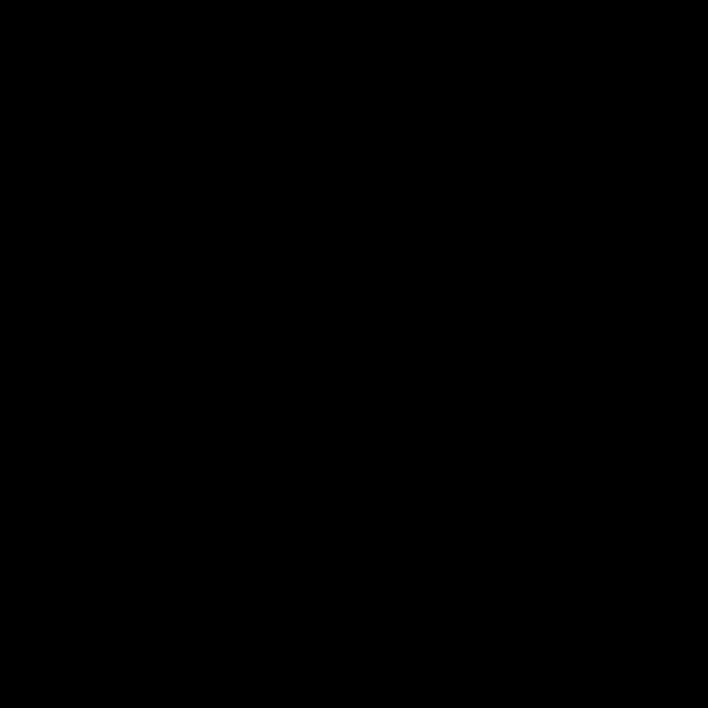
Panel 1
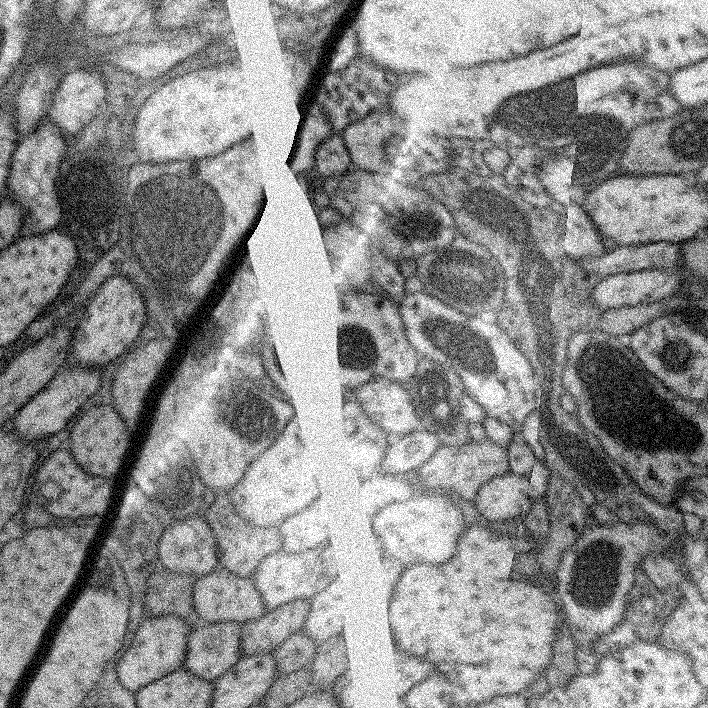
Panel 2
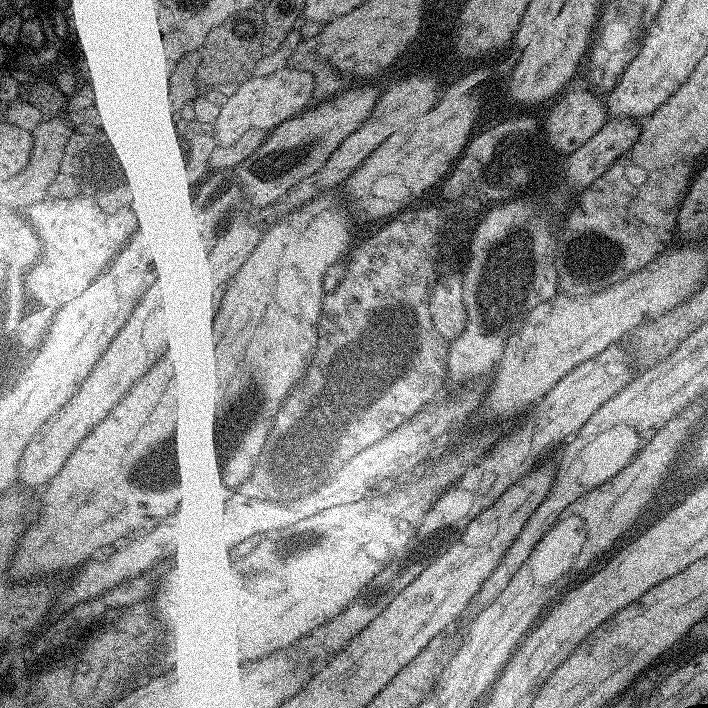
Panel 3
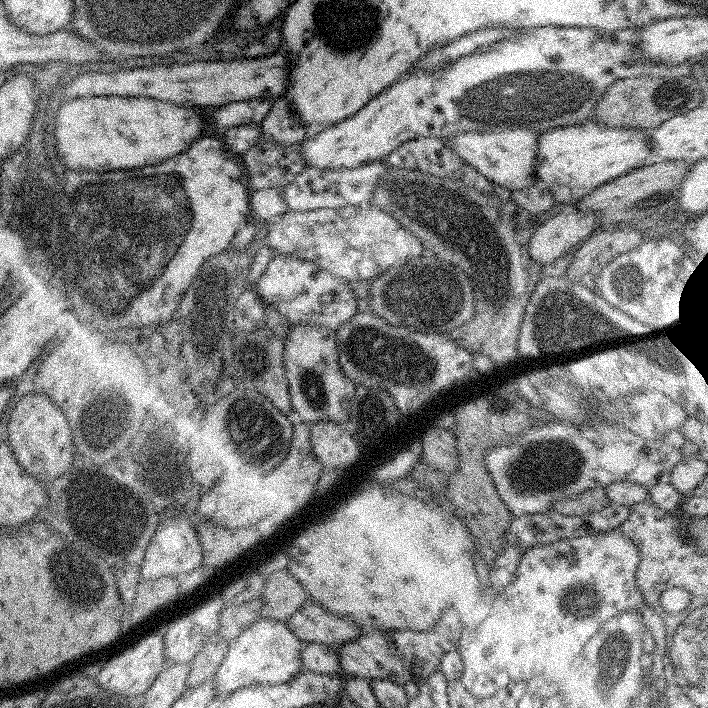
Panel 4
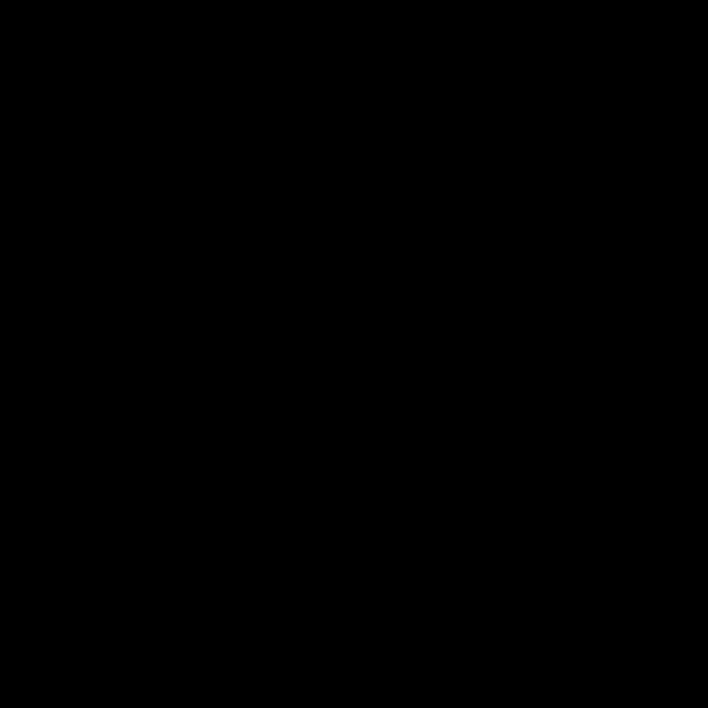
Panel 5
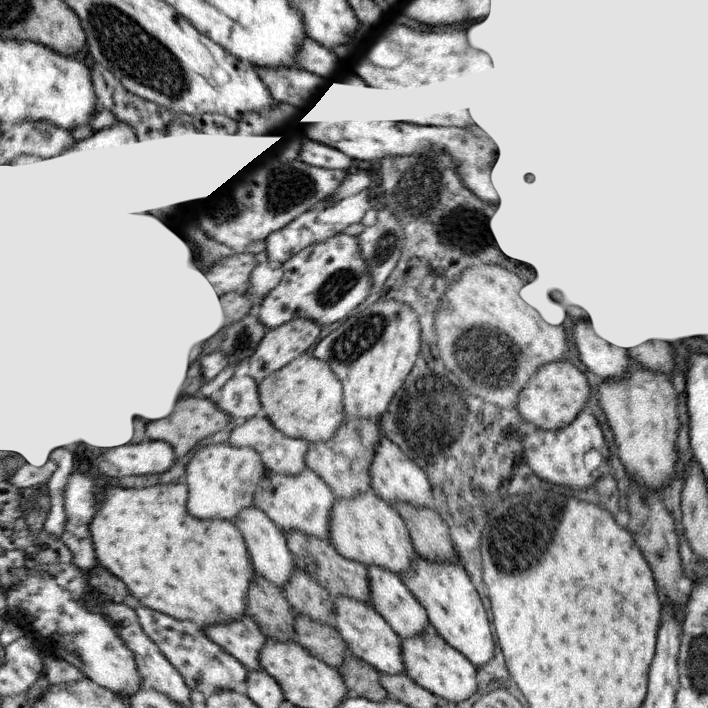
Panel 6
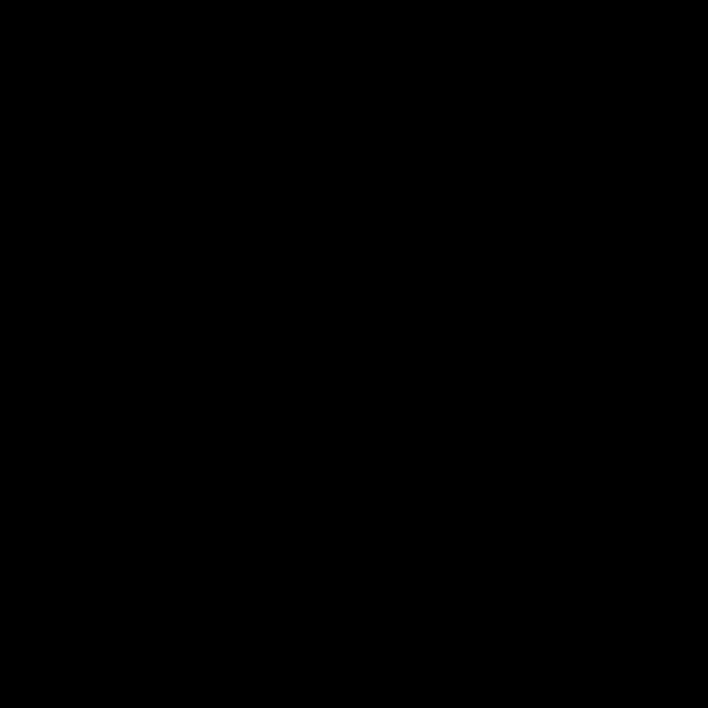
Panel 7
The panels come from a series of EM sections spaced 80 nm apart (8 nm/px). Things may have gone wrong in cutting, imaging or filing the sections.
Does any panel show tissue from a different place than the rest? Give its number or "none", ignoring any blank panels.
3

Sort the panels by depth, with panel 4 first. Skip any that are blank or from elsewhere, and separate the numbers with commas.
4, 2, 6

